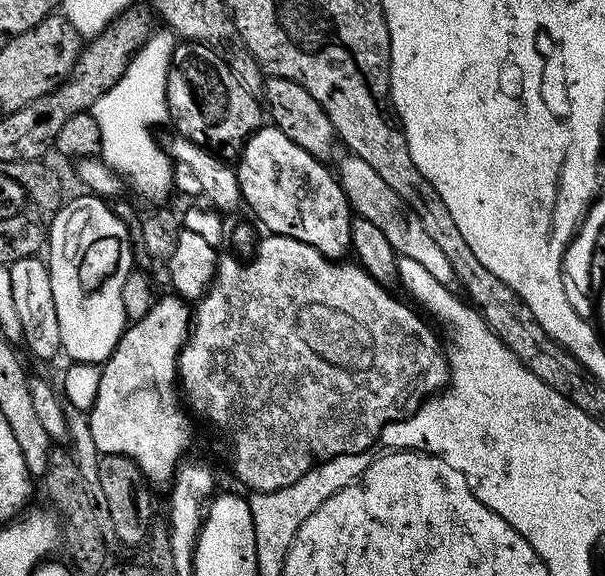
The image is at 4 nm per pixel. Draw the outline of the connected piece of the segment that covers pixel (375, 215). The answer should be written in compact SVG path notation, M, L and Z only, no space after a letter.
M353 154L345 155L337 157L336 175L351 209L357 215L372 222L384 234L384 237L388 238L392 250L398 256L414 259L419 266L424 266L424 270L428 270L428 274L432 274L432 278L436 278L436 282L440 282L440 286L453 289L456 279L452 270L452 262L448 262L440 246L436 246L433 238L425 232L420 218L416 218L416 214L407 206L404 198L400 198L400 194L396 194L396 190L392 190L392 186L388 186L388 182L384 182L384 178L380 178L380 174L376 174L376 170L372 170L372 166L364 162L364 158Z

